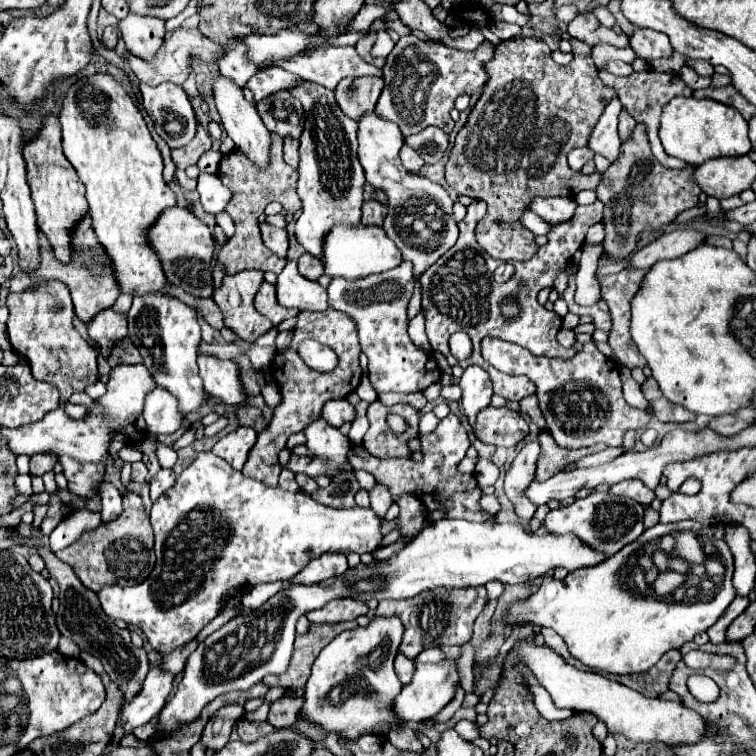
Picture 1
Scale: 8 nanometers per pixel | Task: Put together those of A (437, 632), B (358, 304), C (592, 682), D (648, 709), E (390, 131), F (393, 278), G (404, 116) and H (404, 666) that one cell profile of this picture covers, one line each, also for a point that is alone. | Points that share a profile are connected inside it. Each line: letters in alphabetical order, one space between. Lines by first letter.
A
B F
C D
E
G
H

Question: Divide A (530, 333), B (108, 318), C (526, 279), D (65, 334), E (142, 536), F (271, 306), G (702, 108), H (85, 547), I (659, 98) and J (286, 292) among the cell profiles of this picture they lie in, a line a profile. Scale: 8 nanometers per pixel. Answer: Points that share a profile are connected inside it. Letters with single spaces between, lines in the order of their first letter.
A C
B
D
E H
F
G
I
J

